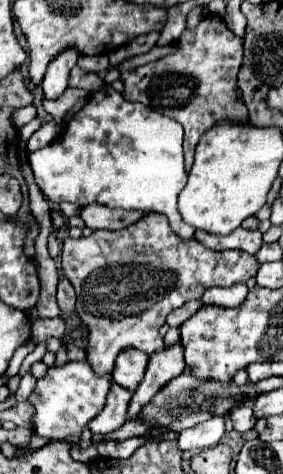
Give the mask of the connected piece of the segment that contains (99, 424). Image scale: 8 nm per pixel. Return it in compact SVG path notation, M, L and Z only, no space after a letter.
M112 382L104 410L88 426L92 434L108 434L108 432L118 430L126 422L126 408L128 408L130 398L132 398L130 390Z

